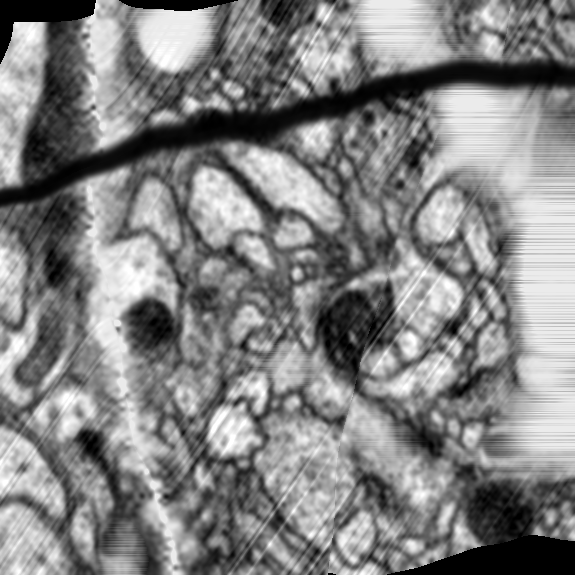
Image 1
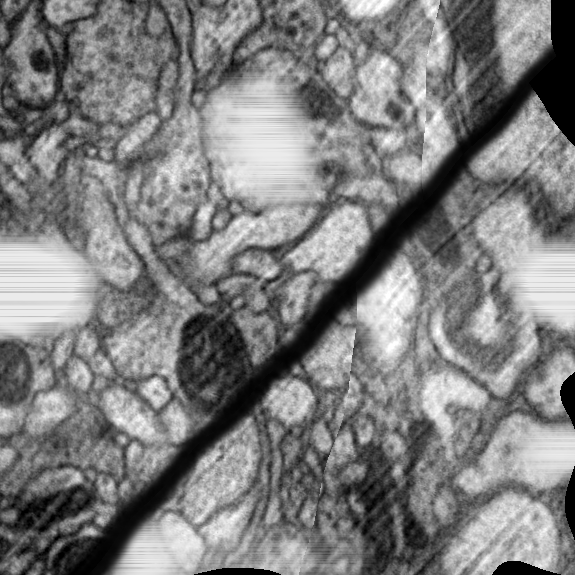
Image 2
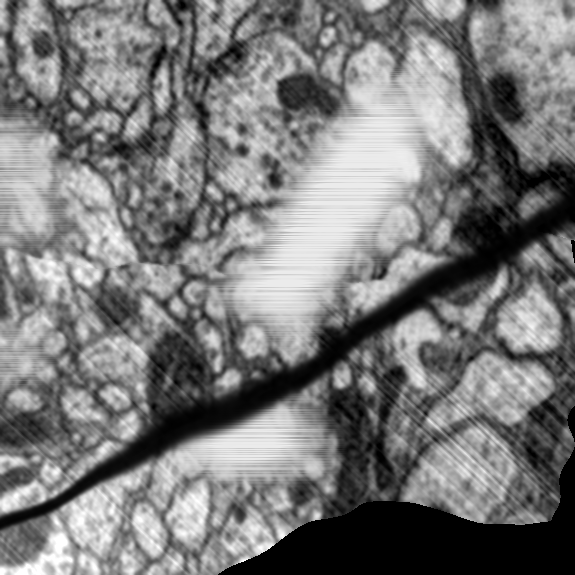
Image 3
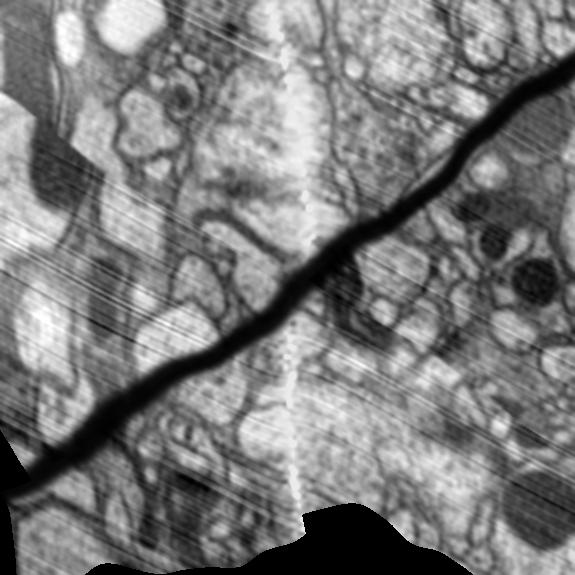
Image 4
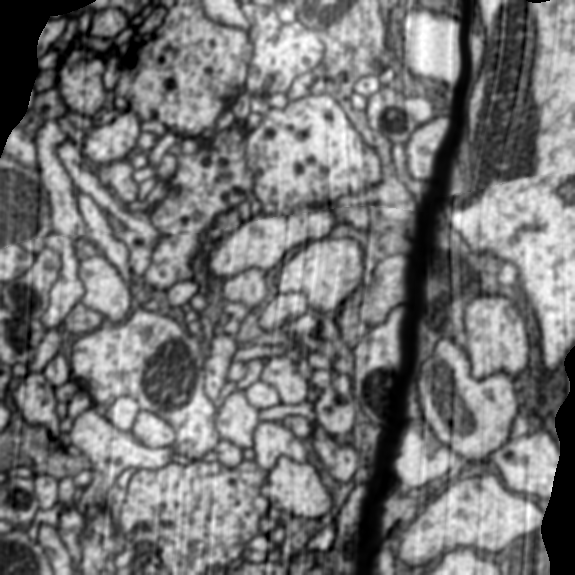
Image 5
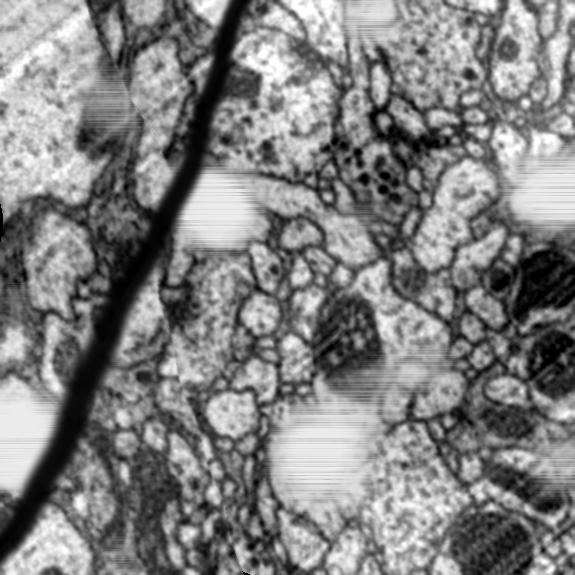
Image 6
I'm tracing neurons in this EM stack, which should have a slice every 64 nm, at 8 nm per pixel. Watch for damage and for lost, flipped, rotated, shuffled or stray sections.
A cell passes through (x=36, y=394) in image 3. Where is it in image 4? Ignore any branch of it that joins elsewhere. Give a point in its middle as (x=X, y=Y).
(x=514, y=331)

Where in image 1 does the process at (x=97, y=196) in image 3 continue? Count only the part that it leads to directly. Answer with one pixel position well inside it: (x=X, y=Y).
(x=439, y=223)

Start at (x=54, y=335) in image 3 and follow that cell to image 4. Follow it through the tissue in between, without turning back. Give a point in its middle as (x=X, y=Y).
(x=447, y=272)

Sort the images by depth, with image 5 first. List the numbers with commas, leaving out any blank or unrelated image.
5, 1, 4, 2, 6, 3

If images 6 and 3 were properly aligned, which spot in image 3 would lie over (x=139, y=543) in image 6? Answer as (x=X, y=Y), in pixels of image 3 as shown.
(x=363, y=482)

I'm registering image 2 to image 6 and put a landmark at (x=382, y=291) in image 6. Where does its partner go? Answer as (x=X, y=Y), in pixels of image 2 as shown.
(x=173, y=310)

